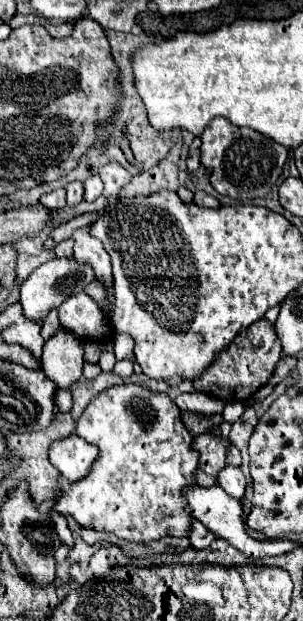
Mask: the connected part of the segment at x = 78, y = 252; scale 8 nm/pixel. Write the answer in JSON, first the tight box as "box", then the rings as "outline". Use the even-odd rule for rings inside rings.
{"box":[72,228,114,306],"outline":[[[80,228],[72,236],[76,240],[74,244],[74,260],[90,266],[94,270],[94,278],[102,282],[106,290],[106,302],[114,306],[114,288],[112,288],[112,272],[110,272],[110,256],[104,250],[102,242],[98,242],[94,236],[86,232],[86,228]]]}

